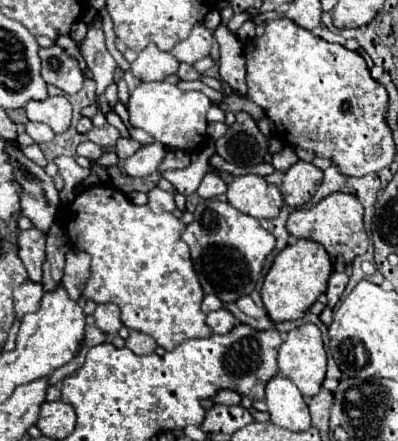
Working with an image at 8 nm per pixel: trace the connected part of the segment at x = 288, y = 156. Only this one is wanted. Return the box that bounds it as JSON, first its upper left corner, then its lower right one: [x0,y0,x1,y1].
[271,146,299,172]

